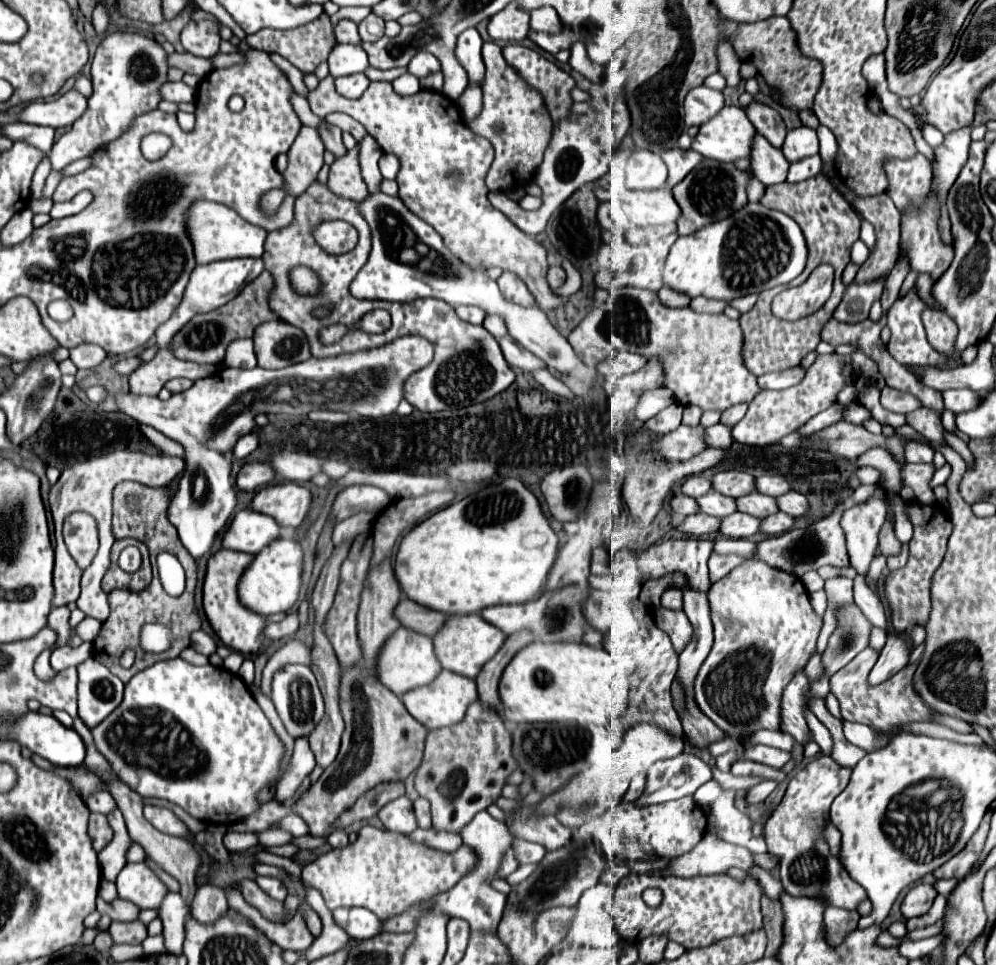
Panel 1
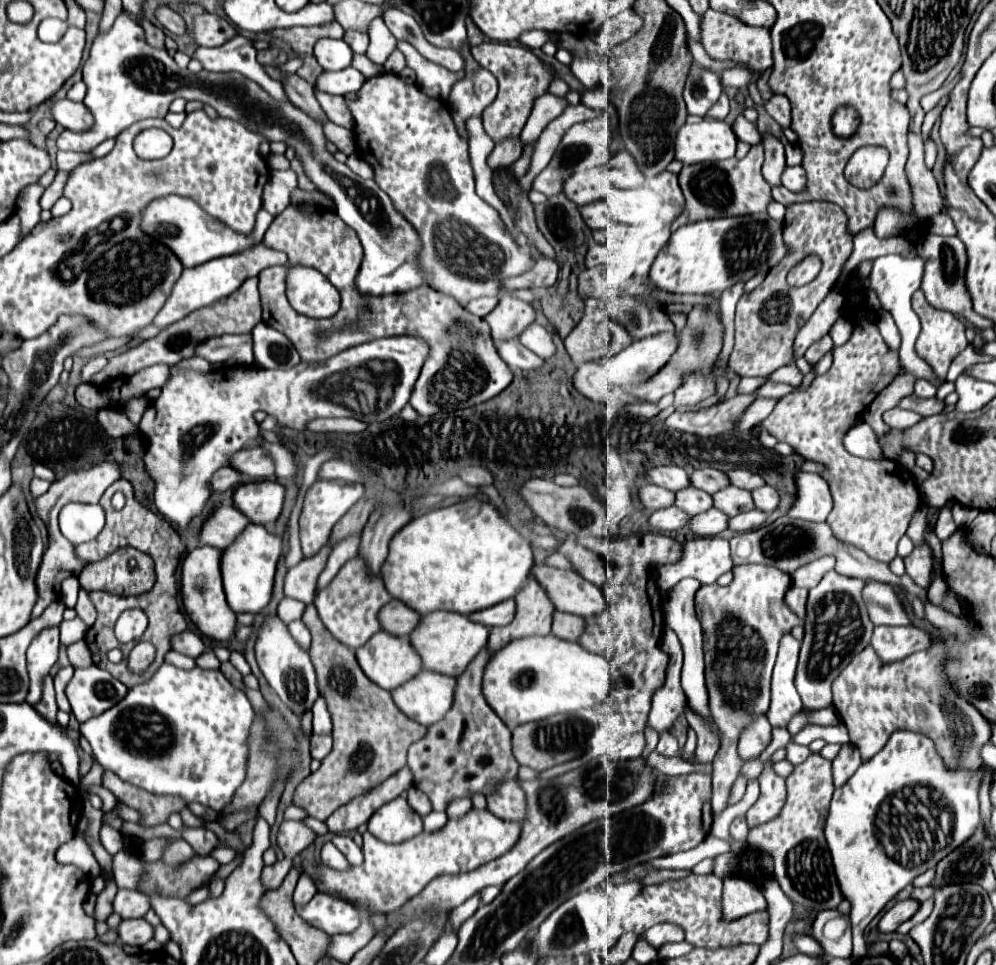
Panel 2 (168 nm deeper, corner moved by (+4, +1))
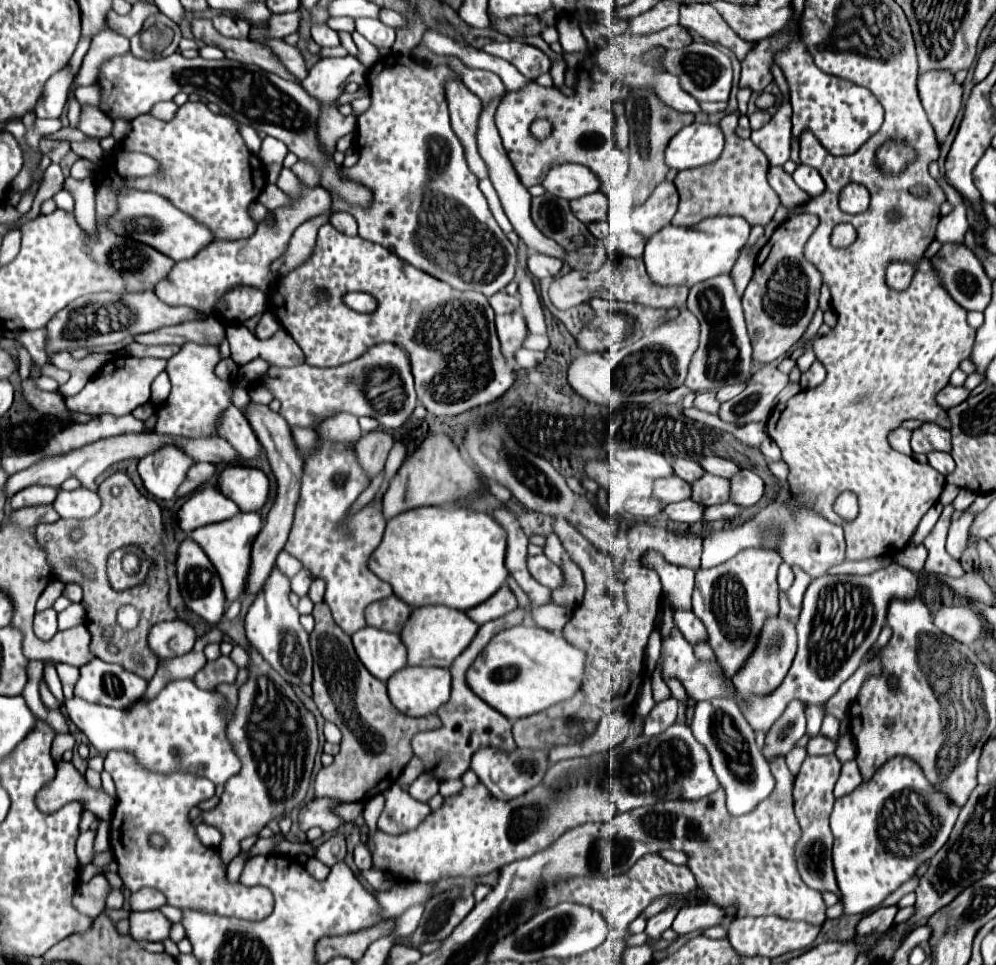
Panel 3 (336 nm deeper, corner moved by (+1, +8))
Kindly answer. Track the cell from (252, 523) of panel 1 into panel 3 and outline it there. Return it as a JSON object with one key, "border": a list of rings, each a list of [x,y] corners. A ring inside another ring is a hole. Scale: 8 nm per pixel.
{"border":[[[204,487],[204,491],[194,493],[178,511],[178,523],[182,531],[190,537],[192,531],[204,525],[220,523],[238,515],[240,509],[228,497],[224,497],[214,487]]]}

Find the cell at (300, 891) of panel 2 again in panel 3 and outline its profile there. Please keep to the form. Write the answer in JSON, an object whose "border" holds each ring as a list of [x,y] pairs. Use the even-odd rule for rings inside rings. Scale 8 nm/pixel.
{"border":[[[310,857],[306,863],[304,863],[304,867],[306,867],[306,871],[314,877],[314,879],[326,879],[328,877],[328,871],[330,871],[330,867],[328,865],[324,865],[322,861],[318,861],[316,857]]]}

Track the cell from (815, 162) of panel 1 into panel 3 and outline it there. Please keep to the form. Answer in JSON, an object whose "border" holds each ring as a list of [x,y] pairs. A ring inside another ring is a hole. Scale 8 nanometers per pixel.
{"border":[[[798,165],[796,167],[796,171],[792,173],[792,177],[794,177],[794,181],[796,181],[796,185],[800,187],[800,189],[804,189],[808,195],[812,195],[812,197],[816,197],[816,195],[820,195],[822,191],[824,191],[824,181],[822,181],[822,177],[820,177],[820,173],[814,169],[814,167],[808,167],[808,165]]]}

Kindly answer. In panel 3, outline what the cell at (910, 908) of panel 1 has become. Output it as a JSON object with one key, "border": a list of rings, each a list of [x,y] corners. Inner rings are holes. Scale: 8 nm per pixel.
{"border":[[[882,907],[878,911],[874,911],[872,915],[864,917],[858,923],[858,935],[870,935],[870,933],[884,933],[894,925],[894,917],[898,913],[898,907]]]}

